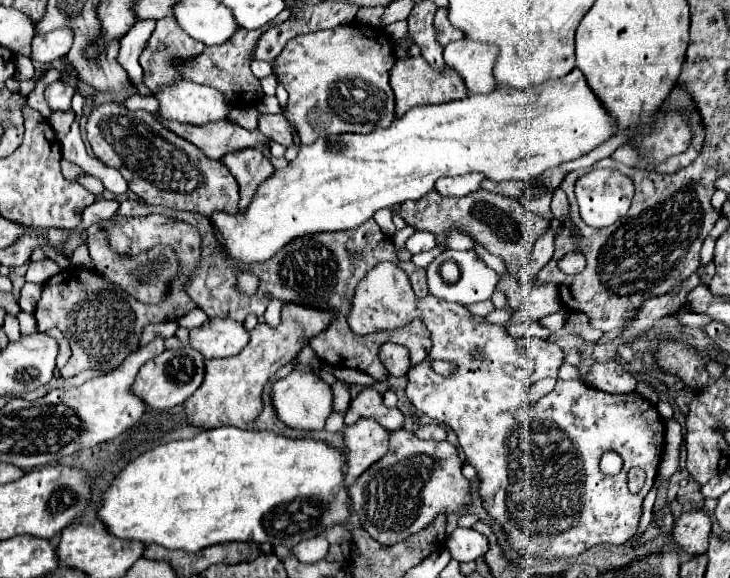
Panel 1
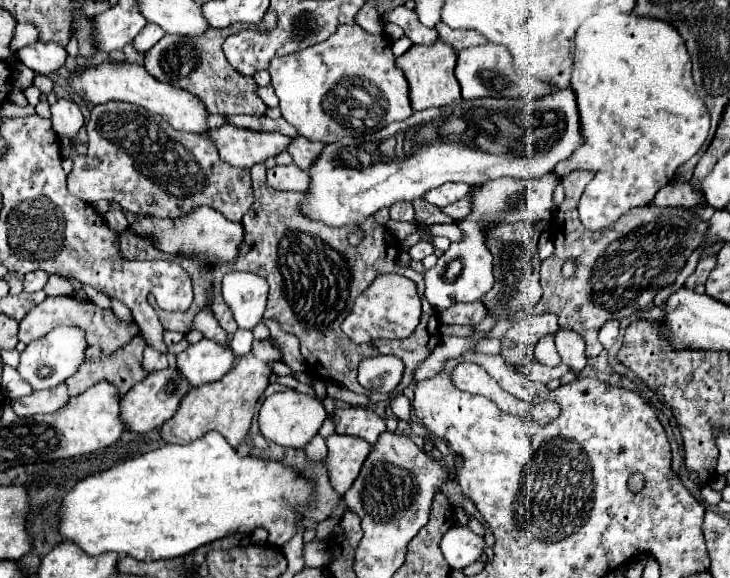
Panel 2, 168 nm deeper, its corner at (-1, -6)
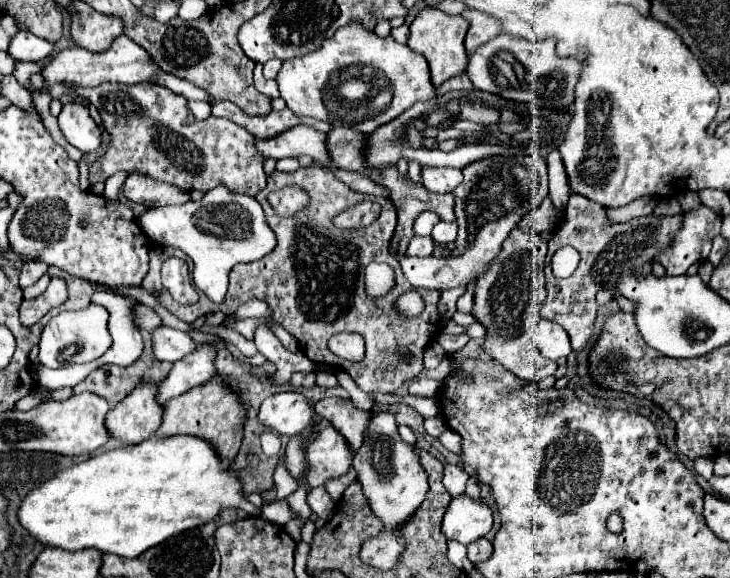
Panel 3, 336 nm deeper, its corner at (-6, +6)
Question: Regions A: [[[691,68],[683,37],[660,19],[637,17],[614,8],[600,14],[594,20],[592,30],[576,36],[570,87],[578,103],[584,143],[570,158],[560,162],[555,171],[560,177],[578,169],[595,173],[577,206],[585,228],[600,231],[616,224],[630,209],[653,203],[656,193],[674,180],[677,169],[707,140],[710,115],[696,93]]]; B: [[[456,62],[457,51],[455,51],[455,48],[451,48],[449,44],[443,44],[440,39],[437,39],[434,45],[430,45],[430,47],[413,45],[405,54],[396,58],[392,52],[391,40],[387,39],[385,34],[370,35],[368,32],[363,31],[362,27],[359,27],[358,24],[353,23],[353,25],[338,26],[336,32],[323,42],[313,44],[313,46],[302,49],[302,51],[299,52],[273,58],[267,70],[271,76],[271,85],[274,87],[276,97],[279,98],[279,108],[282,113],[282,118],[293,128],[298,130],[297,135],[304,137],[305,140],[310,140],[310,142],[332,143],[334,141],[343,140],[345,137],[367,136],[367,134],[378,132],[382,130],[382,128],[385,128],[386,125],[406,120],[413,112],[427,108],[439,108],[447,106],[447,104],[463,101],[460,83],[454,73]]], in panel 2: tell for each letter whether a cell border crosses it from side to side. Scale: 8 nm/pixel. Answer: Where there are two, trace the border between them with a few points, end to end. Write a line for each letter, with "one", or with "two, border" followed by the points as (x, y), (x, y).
A: one
B: two, border (397, 58), (395, 63), (403, 73), (407, 83), (409, 106), (413, 111)

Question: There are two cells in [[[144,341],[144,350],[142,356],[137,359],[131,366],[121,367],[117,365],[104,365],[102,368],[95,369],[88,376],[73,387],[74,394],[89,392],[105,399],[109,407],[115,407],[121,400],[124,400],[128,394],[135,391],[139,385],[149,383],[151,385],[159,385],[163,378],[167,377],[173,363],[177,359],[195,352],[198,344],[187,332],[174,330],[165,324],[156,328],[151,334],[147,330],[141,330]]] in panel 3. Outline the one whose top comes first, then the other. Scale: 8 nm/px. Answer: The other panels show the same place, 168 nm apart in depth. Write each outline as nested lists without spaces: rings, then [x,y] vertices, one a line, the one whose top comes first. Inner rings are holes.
[[[165,324],[152,332],[153,353],[160,361],[175,363],[195,352],[198,344],[187,332],[174,330]]]
[[[141,330],[142,338],[144,341],[144,350],[142,356],[137,359],[131,366],[121,367],[117,365],[104,365],[102,368],[95,369],[88,376],[73,387],[74,394],[79,394],[82,392],[89,392],[91,394],[100,396],[100,398],[105,399],[109,404],[109,407],[115,407],[121,400],[124,400],[128,394],[135,391],[139,385],[143,383],[149,383],[151,385],[159,385],[159,382],[163,378],[167,377],[173,363],[167,361],[160,361],[156,358],[153,353],[152,344],[152,333],[149,334],[147,330]]]

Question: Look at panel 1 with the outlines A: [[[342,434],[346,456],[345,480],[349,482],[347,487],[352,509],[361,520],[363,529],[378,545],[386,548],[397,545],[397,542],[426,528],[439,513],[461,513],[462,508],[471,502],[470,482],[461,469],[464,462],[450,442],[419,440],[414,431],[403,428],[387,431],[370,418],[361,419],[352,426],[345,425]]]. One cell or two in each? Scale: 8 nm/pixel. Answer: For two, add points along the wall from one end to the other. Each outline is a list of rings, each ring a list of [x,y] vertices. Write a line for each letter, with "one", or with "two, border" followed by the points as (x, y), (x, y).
A: two, border (389, 431), (388, 447), (383, 455), (354, 480), (349, 482)

